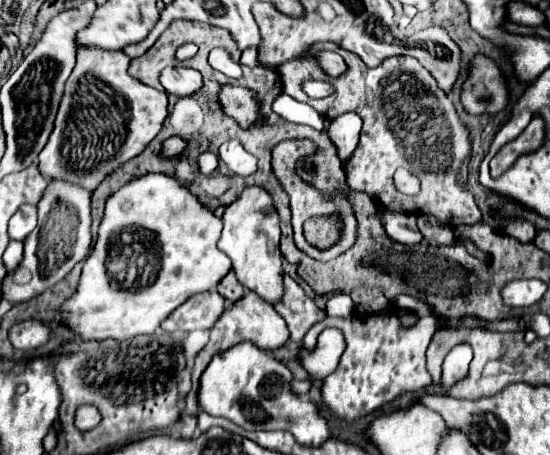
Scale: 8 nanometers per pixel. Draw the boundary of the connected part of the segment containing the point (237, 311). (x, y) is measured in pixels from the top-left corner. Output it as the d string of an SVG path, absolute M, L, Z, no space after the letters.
M248 290L240 300L236 300L232 306L228 306L224 310L224 314L216 320L212 332L210 332L210 340L208 344L196 354L196 360L194 360L194 366L192 366L192 388L190 392L186 394L186 406L184 410L180 412L180 422L182 422L182 438L192 438L194 430L196 430L196 410L198 410L198 380L200 380L200 374L202 370L206 370L210 358L218 352L218 350L226 350L242 340L248 340L248 342L254 342L256 346L262 346L264 350L274 350L274 348L280 348L286 344L288 340L288 326L286 326L286 320L266 302L262 300L256 292Z

